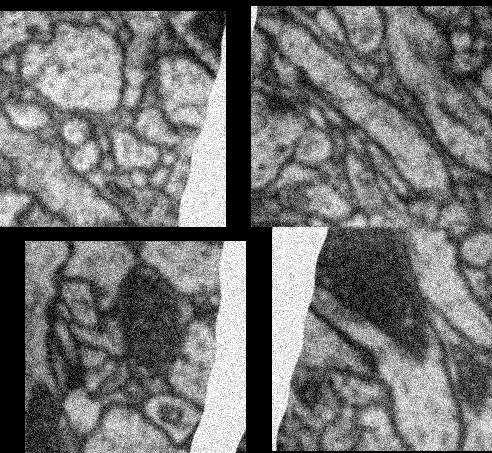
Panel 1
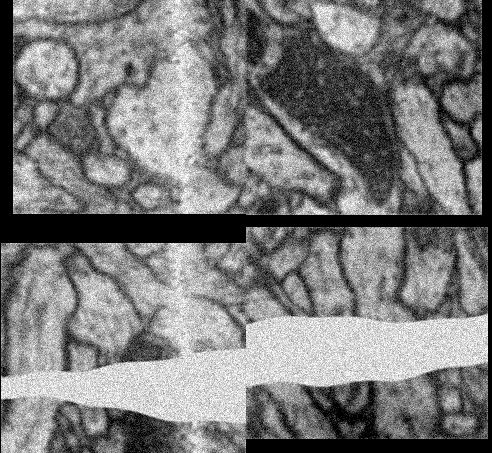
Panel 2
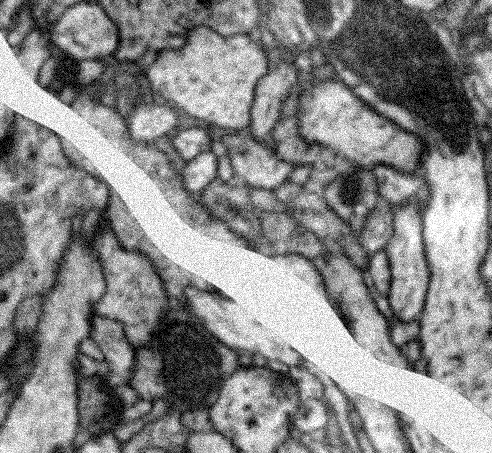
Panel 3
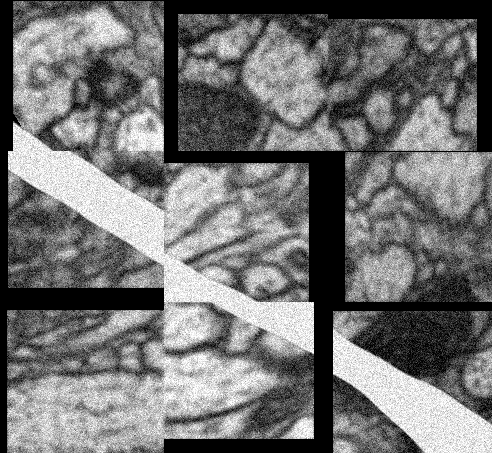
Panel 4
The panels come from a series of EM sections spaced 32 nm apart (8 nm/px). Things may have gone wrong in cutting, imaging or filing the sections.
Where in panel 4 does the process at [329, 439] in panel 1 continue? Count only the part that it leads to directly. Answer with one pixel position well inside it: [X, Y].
[262, 280]

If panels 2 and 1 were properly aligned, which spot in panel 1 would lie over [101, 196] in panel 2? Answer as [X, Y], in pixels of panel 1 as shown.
[34, 148]

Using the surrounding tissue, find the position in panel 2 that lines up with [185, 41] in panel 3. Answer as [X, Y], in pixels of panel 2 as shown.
[148, 76]

